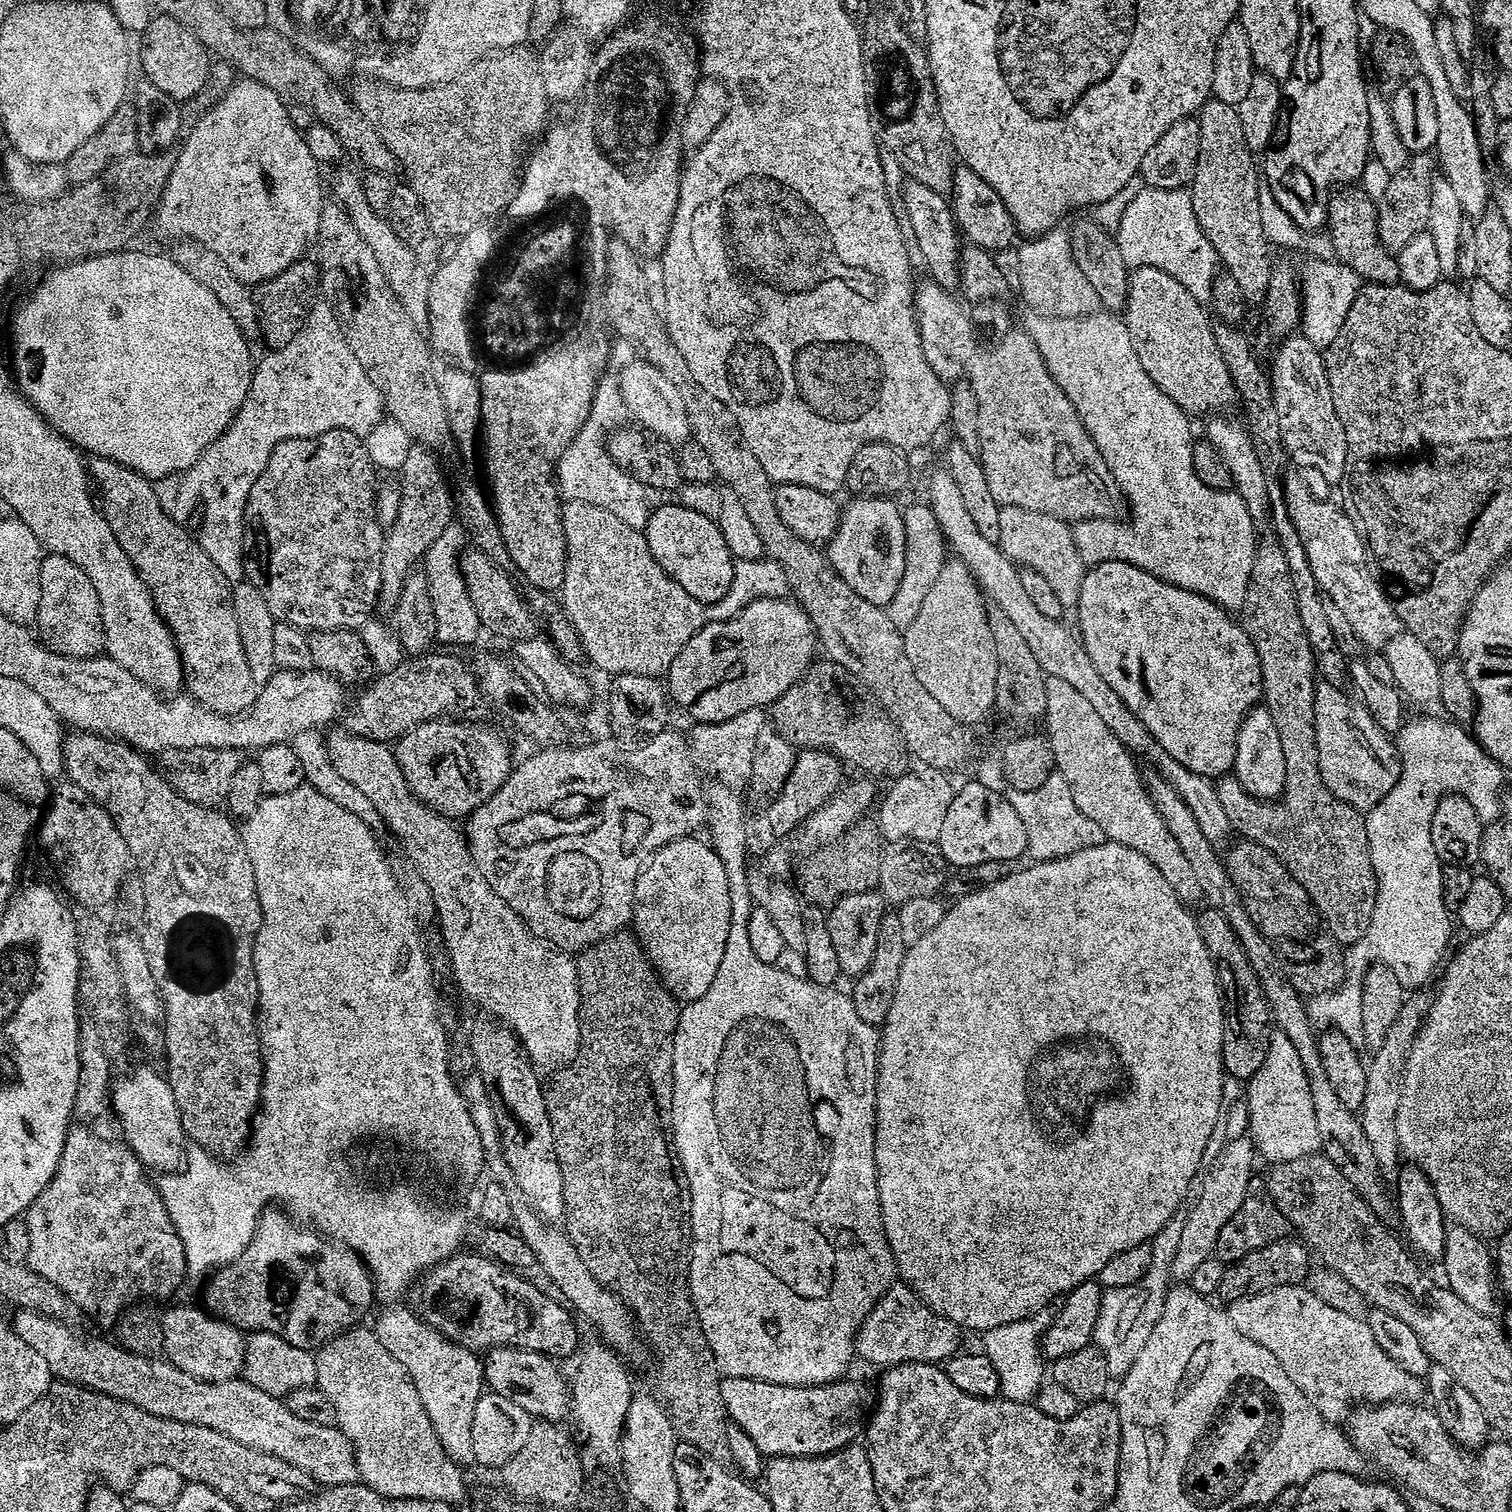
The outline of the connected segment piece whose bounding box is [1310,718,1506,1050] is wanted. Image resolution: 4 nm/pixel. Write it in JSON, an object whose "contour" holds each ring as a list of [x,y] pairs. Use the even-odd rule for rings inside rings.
{"contour":[[[1426,718],[1414,723],[1405,723],[1403,730],[1394,738],[1398,758],[1402,764],[1398,770],[1396,786],[1387,794],[1387,798],[1373,808],[1367,815],[1367,836],[1371,846],[1371,860],[1379,880],[1379,892],[1376,899],[1374,918],[1370,928],[1356,944],[1345,951],[1344,983],[1335,992],[1317,999],[1311,1005],[1310,1014],[1315,1021],[1324,1024],[1332,1022],[1341,1032],[1346,1032],[1355,1048],[1365,1049],[1365,1027],[1362,1017],[1362,990],[1365,974],[1373,966],[1394,970],[1395,977],[1406,990],[1418,990],[1432,976],[1439,964],[1452,936],[1452,914],[1445,905],[1442,888],[1443,863],[1433,844],[1433,816],[1444,796],[1455,792],[1470,802],[1479,816],[1481,825],[1492,824],[1501,819],[1500,797],[1503,793],[1506,773],[1492,756],[1486,753],[1475,737],[1457,723],[1444,724],[1440,720]]]}

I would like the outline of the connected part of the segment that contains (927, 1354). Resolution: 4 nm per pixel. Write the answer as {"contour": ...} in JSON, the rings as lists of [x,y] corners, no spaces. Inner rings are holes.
{"contour":[[[903,1282],[889,1288],[887,1294],[876,1303],[856,1337],[859,1359],[877,1364],[880,1370],[899,1368],[902,1364],[935,1364],[944,1366],[961,1351],[962,1329],[950,1318],[939,1316],[914,1289]]]}

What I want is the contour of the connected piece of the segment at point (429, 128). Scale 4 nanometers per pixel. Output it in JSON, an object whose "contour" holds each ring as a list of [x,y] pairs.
{"contour":[[[528,46],[500,48],[471,64],[453,80],[436,84],[433,88],[395,88],[371,78],[360,78],[350,88],[352,103],[356,105],[362,118],[366,118],[366,122],[370,122],[370,126],[374,126],[378,134],[382,134],[382,142],[390,146],[397,165],[402,172],[404,168],[408,175],[406,184],[422,200],[429,215],[433,237],[459,238],[470,234],[470,230],[483,228],[489,222],[504,216],[512,204],[522,179],[522,165],[526,160],[524,151],[528,144],[535,145],[549,127],[550,101],[545,83],[542,82],[539,60],[539,55]]]}

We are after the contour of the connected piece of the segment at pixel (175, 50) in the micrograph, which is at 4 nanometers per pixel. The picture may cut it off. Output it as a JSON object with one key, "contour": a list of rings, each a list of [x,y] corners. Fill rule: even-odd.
{"contour":[[[157,15],[152,24],[142,35],[144,41],[144,72],[147,83],[154,85],[162,94],[170,94],[170,98],[186,101],[194,98],[202,86],[206,86],[208,75],[213,66],[209,52],[174,18]]]}

